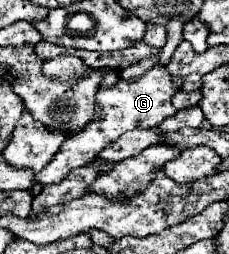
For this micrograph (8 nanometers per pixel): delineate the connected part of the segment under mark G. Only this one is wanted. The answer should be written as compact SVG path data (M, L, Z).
M155 65L147 73L135 79L119 79L113 87L99 89L97 93L97 117L91 121L79 135L67 137L63 145L59 147L57 155L53 161L39 173L35 173L35 183L41 185L51 185L51 183L61 183L73 169L89 165L99 151L115 141L119 135L133 131L133 129L155 129L163 119L171 117L177 113L175 105L171 103L171 95L175 95L183 85L183 79L177 79L169 75L169 71L163 65Z

